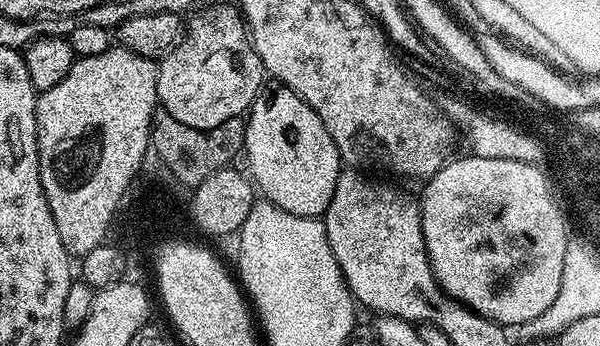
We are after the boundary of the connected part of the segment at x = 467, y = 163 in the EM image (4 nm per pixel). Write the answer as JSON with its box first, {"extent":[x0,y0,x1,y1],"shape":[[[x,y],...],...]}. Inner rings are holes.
{"extent":[419,154,567,328],"shape":[[[472,154],[450,159],[424,183],[422,196],[419,196],[422,212],[422,234],[425,236],[426,252],[430,258],[431,270],[439,286],[453,299],[463,306],[469,307],[482,318],[491,319],[502,326],[515,328],[541,315],[551,306],[560,290],[561,271],[564,268],[565,252],[567,251],[567,222],[560,204],[557,202],[546,176],[539,170],[538,165],[517,160],[496,160],[488,157],[477,157]]]}

